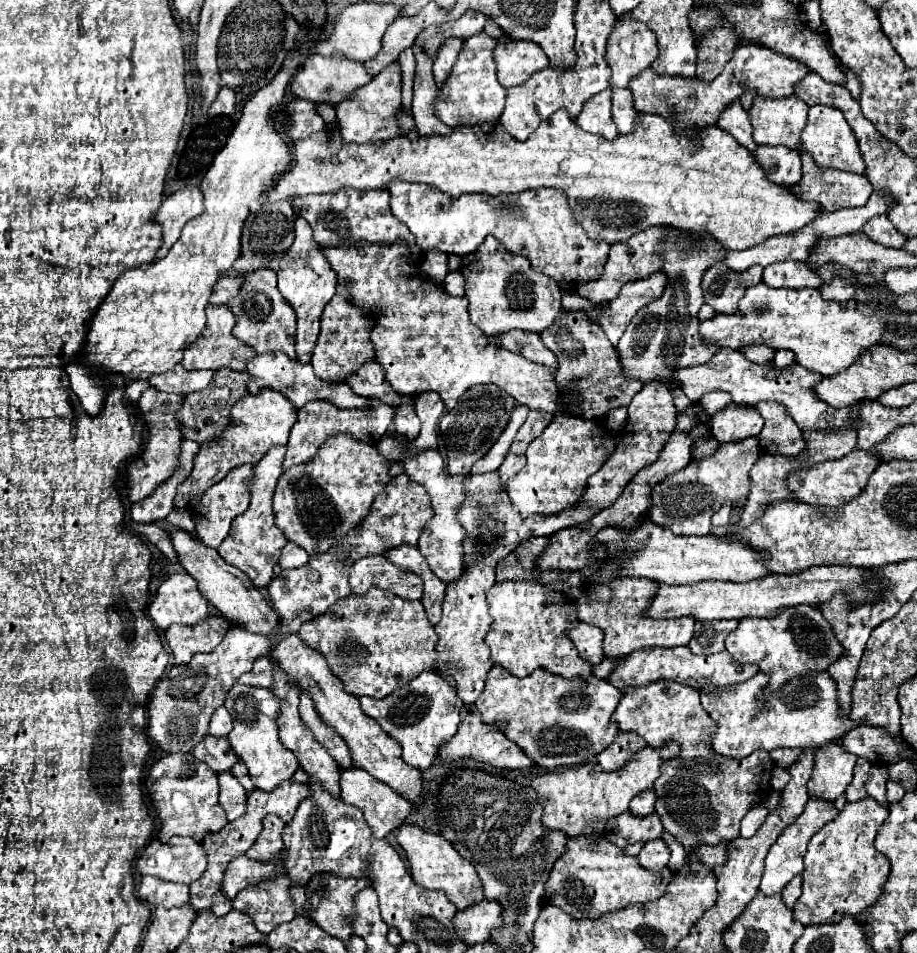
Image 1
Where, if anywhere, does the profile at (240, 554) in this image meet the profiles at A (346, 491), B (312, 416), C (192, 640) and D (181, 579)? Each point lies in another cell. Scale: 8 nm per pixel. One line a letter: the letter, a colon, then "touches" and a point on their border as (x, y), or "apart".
A: touches (274, 512)
B: touches (284, 458)
C: apart
D: apart

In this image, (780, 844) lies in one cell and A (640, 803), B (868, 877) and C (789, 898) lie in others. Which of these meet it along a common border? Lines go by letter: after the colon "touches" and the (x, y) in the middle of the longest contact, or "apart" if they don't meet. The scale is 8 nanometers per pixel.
A: apart
B: touches (810, 839)
C: touches (789, 881)

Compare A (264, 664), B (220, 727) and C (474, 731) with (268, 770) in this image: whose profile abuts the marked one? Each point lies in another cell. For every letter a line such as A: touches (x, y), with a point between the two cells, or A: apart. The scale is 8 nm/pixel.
A: touches (252, 685)
B: touches (230, 717)
C: apart

